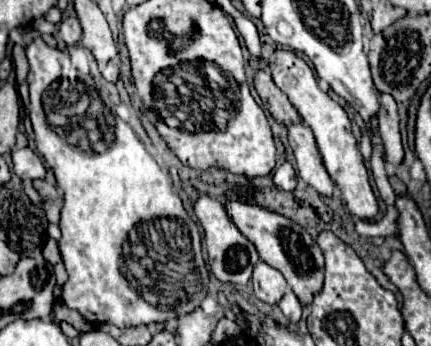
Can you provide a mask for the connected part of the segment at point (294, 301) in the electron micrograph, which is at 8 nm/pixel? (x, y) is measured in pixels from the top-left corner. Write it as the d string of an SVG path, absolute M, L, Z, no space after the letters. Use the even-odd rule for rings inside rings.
M288 290L286 292L286 296L280 300L280 310L282 310L282 314L290 320L290 322L294 322L294 324L298 324L298 320L300 320L300 314L302 314L302 306L298 304L298 298L294 296L294 292L292 290Z

